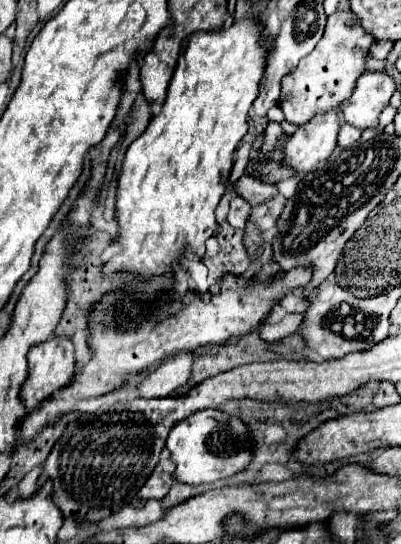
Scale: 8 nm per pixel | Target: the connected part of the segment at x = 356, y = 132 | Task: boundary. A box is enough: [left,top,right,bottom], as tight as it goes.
[339,123,361,147]

